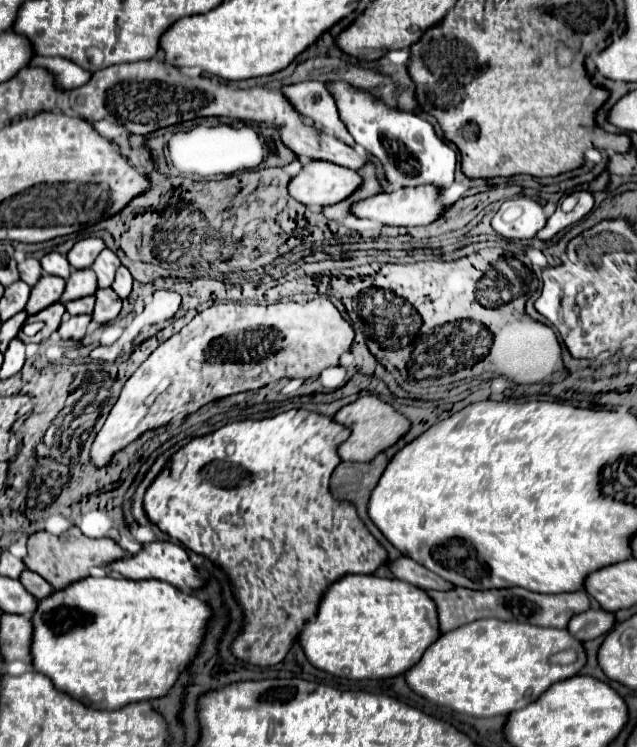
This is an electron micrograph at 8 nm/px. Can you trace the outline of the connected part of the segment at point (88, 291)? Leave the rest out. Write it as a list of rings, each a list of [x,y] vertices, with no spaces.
[[[91,268],[85,270],[73,270],[69,280],[67,280],[67,288],[61,296],[61,302],[67,304],[71,300],[77,298],[85,298],[85,296],[93,296],[97,292],[97,276]]]

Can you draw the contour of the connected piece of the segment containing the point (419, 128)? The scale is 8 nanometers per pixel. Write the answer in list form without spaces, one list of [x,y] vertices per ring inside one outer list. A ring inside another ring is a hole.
[[[343,82],[327,86],[337,100],[339,117],[343,120],[354,141],[375,156],[383,168],[385,180],[395,186],[421,186],[437,184],[437,188],[449,188],[453,184],[453,172],[457,166],[457,150],[441,140],[433,126],[411,114],[389,108],[377,102],[369,92],[359,92]]]

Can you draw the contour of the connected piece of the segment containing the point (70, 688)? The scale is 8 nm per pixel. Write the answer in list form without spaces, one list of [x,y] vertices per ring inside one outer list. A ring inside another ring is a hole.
[[[113,576],[85,578],[63,590],[55,590],[51,596],[37,602],[31,616],[31,664],[37,672],[45,674],[59,692],[77,702],[89,704],[95,710],[115,710],[131,702],[165,696],[179,676],[179,666],[189,664],[195,658],[209,616],[211,608],[203,600],[177,590],[167,582]]]

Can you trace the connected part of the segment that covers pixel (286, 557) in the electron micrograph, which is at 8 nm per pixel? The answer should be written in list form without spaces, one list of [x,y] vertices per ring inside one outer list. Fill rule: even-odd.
[[[291,408],[287,412],[281,412],[277,416],[263,418],[263,420],[253,420],[253,418],[235,420],[235,422],[221,426],[219,430],[215,430],[211,434],[197,436],[189,444],[185,444],[179,452],[175,452],[169,458],[163,472],[159,472],[157,478],[145,490],[143,510],[149,518],[149,522],[155,524],[161,532],[169,534],[173,540],[181,542],[185,548],[189,548],[195,554],[201,554],[207,560],[211,560],[213,564],[221,566],[221,570],[227,574],[227,582],[233,590],[233,596],[235,596],[237,604],[243,608],[243,628],[237,634],[237,638],[233,640],[231,652],[235,658],[243,660],[243,662],[251,662],[255,666],[273,666],[273,664],[281,662],[285,658],[285,654],[289,652],[293,640],[301,632],[303,624],[313,618],[313,612],[317,610],[317,602],[329,584],[333,584],[335,580],[339,580],[345,574],[371,574],[377,566],[381,566],[387,560],[385,550],[375,542],[375,538],[367,532],[363,522],[357,518],[353,504],[337,502],[329,494],[329,476],[331,476],[333,468],[341,462],[337,456],[337,446],[347,436],[349,436],[349,428],[337,424],[329,416],[323,416],[323,414],[311,412],[311,410],[303,410],[303,408]]]

